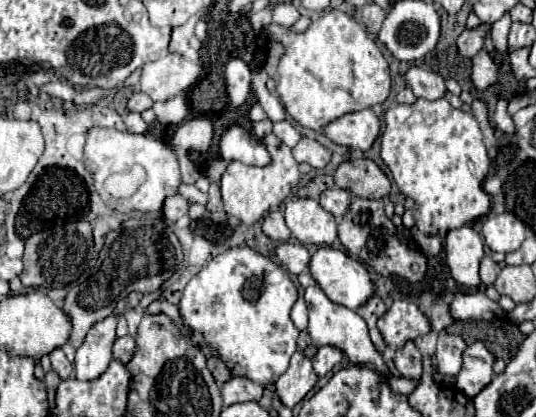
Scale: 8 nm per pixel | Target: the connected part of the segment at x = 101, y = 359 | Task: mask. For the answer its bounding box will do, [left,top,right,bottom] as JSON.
[75,316,115,380]

